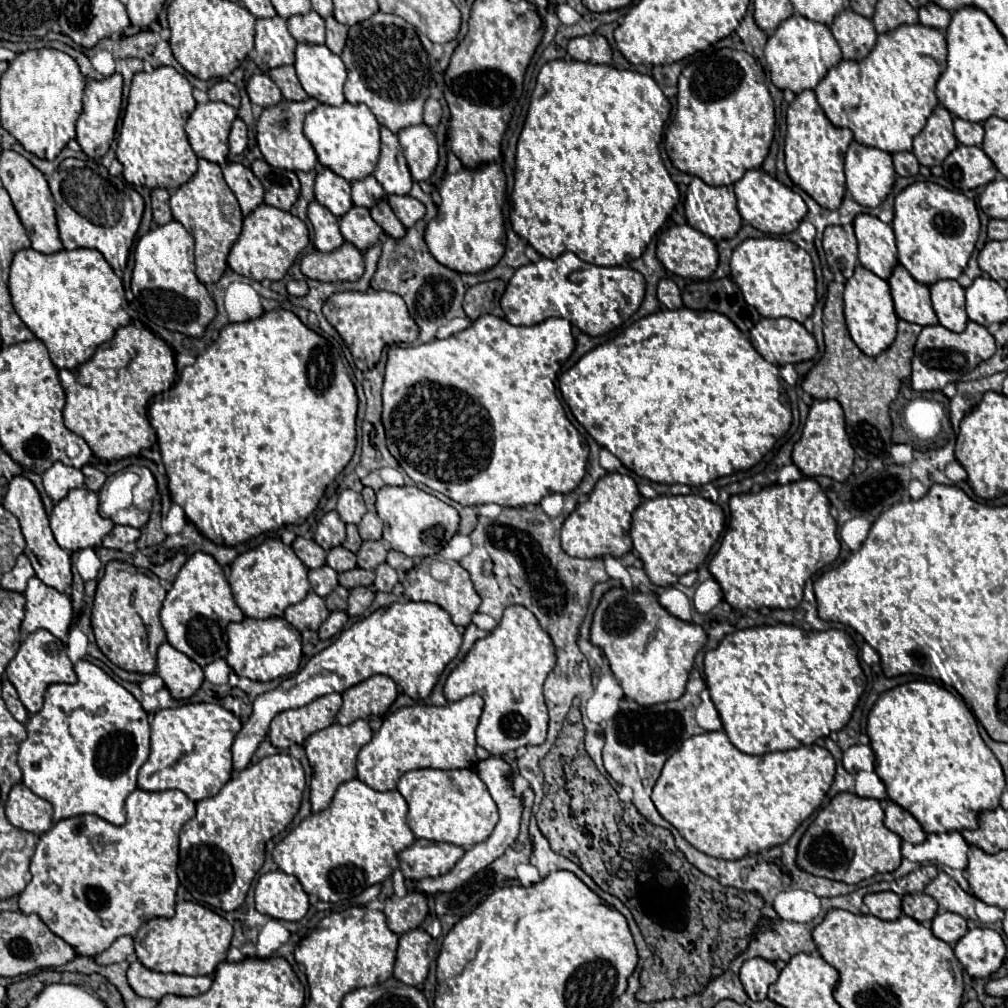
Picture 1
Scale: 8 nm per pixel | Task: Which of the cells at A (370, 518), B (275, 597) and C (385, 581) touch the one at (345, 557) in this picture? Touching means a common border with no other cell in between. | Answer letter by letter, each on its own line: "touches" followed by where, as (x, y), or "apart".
A: apart
B: apart
C: apart

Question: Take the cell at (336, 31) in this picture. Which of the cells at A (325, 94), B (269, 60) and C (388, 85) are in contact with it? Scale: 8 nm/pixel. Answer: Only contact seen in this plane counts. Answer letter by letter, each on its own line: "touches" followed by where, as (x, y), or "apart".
A: touches (330, 49)
B: apart
C: touches (345, 41)

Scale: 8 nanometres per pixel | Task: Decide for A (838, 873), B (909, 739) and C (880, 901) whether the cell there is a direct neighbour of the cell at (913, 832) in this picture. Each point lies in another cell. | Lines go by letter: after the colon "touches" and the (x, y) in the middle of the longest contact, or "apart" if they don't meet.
A: touches (887, 827)
B: touches (908, 813)
C: apart

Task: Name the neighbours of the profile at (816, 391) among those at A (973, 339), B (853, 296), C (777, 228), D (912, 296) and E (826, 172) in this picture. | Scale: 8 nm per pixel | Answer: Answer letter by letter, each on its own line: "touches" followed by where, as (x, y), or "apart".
A: touches (913, 352)
B: touches (850, 334)
C: apart
D: touches (910, 322)
E: apart

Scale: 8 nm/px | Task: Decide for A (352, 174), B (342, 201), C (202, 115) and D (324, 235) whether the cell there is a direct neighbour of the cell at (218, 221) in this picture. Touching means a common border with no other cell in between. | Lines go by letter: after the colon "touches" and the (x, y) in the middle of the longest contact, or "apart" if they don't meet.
A: apart
B: apart
C: touches (210, 161)
D: apart

